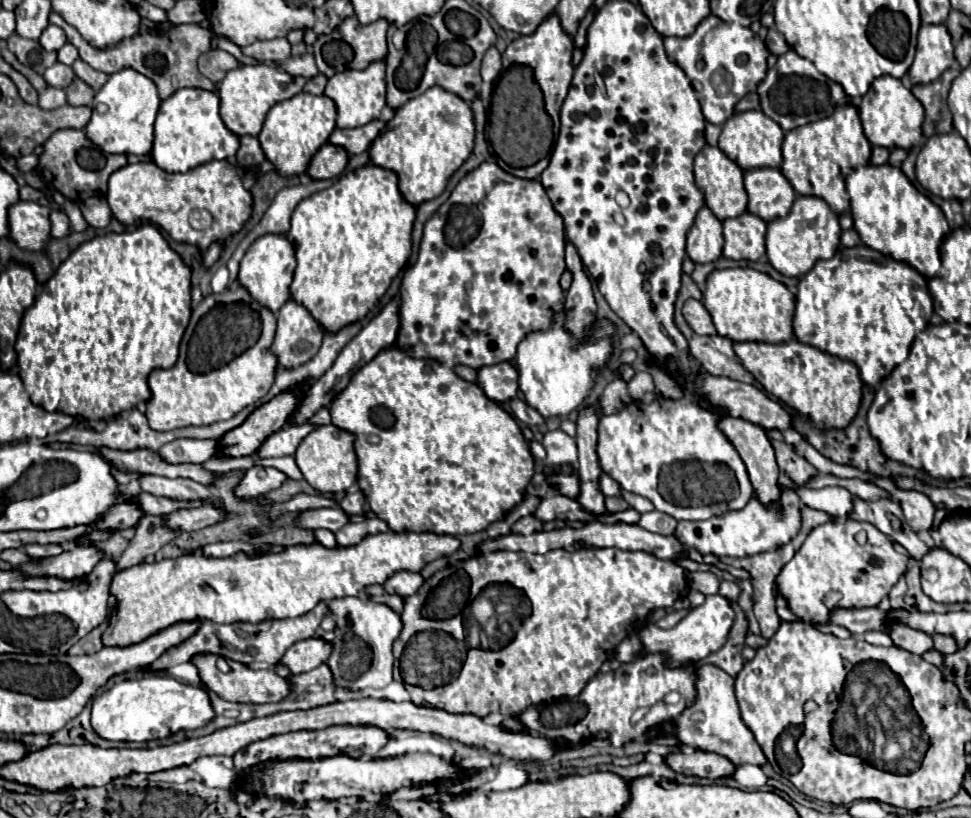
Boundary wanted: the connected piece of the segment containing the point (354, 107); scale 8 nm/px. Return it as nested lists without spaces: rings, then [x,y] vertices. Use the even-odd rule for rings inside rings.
[[[372,61],[362,71],[348,69],[348,71],[336,73],[332,79],[328,79],[324,93],[336,103],[336,109],[338,109],[336,125],[338,127],[360,127],[360,125],[366,125],[374,119],[380,119],[382,109],[386,107],[386,77],[384,77],[384,71],[386,71],[384,61]]]

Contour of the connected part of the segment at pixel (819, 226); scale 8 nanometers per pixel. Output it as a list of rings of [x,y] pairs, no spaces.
[[[798,195],[790,213],[767,224],[766,255],[776,271],[786,277],[802,277],[808,273],[816,259],[830,259],[840,245],[838,215],[820,197]]]

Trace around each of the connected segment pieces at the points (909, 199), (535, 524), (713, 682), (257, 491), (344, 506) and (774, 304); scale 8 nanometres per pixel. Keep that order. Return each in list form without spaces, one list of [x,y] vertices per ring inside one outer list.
[[[864,165],[852,169],[846,177],[846,189],[850,193],[850,209],[854,229],[860,239],[884,255],[892,255],[910,267],[916,267],[924,277],[940,275],[940,239],[948,235],[950,227],[944,213],[926,195],[922,195],[902,173],[902,169],[884,165]]]
[[[536,515],[522,517],[522,519],[512,527],[512,533],[520,533],[520,535],[530,535],[530,533],[536,533],[536,531],[542,531],[542,521],[540,521]]]
[[[702,665],[698,667],[698,697],[692,707],[688,707],[676,723],[676,737],[682,741],[686,747],[696,747],[702,751],[712,751],[718,755],[728,757],[734,765],[742,763],[752,763],[752,765],[764,765],[764,753],[760,751],[760,745],[756,743],[752,731],[746,727],[746,723],[740,717],[736,695],[734,695],[734,679],[714,667],[714,665]]]
[[[252,467],[246,471],[244,479],[236,487],[236,495],[244,499],[252,499],[280,487],[286,479],[288,477],[274,467]]]
[[[352,489],[346,493],[346,497],[340,501],[340,509],[346,515],[360,515],[362,507],[364,507],[364,493],[360,489]]]
[[[750,267],[716,269],[706,279],[704,307],[712,315],[716,331],[730,341],[782,343],[792,339],[794,303],[796,299],[784,283]]]

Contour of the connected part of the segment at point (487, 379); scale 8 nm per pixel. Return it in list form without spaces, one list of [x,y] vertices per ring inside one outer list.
[[[500,365],[480,367],[476,383],[490,401],[498,405],[508,405],[518,393],[518,383],[516,383],[518,375],[514,365],[510,365],[510,369],[498,369],[498,367]]]

